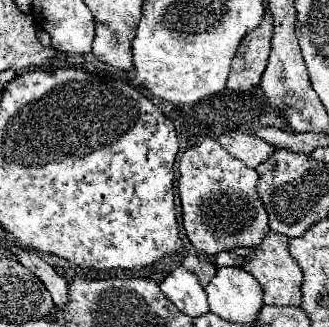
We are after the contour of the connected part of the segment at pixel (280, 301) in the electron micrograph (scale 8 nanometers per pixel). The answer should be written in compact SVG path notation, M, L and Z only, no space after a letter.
M268 232L258 248L246 256L248 264L244 270L250 272L264 288L264 304L270 306L300 306L302 300L302 270L298 268L296 260L288 252L288 236L280 236L278 232Z

